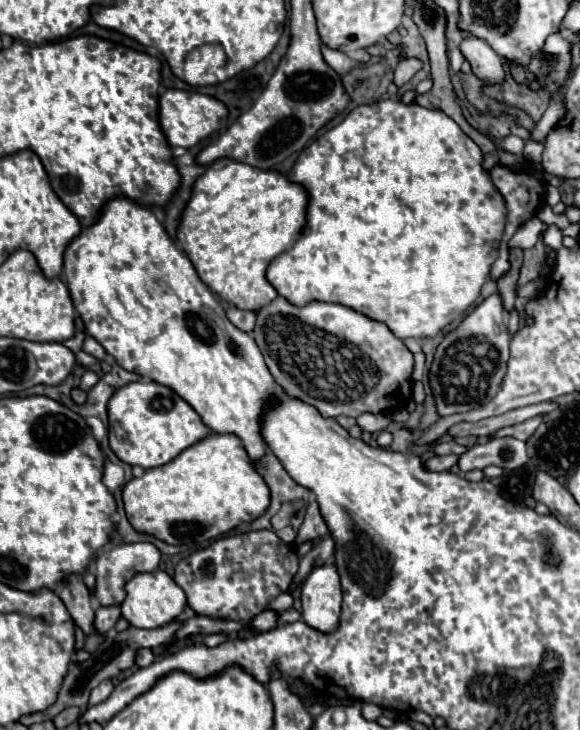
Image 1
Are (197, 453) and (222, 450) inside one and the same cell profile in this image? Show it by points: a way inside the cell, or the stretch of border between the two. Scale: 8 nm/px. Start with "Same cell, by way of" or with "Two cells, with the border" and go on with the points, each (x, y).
Same cell, by way of (208, 444)

